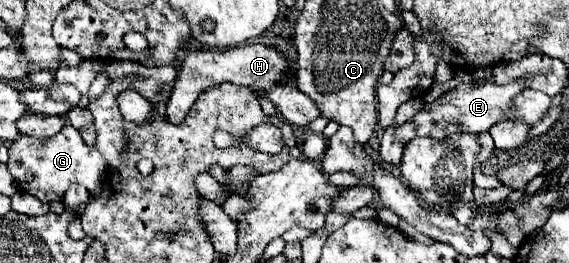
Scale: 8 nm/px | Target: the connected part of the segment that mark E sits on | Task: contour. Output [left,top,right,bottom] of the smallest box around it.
[397,78,529,142]

